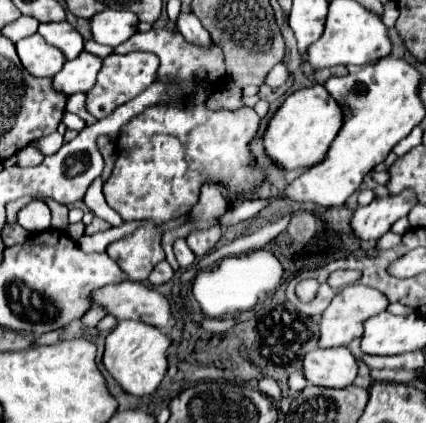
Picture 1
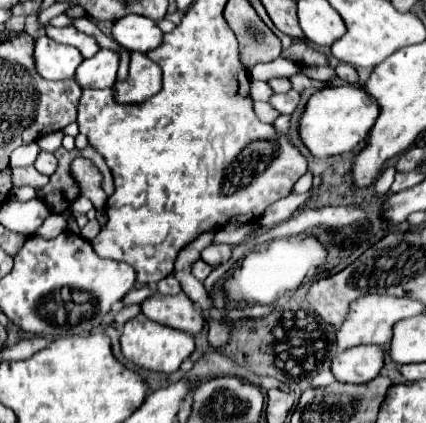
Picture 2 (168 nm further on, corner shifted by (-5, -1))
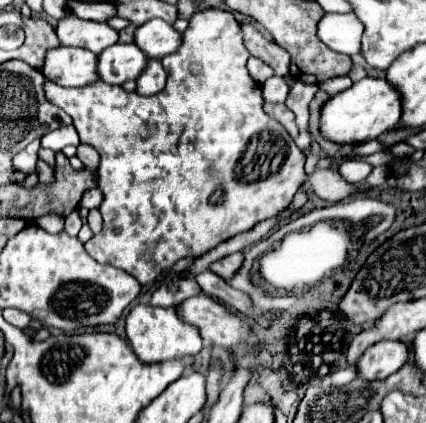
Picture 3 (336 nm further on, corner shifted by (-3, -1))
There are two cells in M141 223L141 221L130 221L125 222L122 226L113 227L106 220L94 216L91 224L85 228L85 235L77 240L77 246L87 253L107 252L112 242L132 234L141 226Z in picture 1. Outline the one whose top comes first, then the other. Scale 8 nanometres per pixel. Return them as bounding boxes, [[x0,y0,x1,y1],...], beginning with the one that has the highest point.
[[85,216,113,235],[77,221,141,253]]

